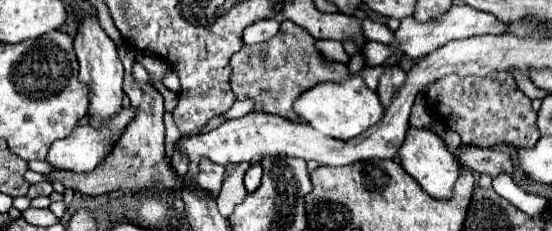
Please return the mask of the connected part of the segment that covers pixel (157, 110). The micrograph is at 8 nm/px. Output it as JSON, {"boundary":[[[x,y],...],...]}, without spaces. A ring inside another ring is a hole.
{"boundary":[[[123,45],[119,47],[119,59],[125,67],[125,81],[123,91],[131,99],[131,105],[137,107],[135,121],[125,129],[125,135],[117,141],[117,147],[109,153],[109,159],[101,163],[101,167],[89,171],[89,173],[75,173],[75,171],[55,171],[49,175],[49,179],[59,179],[65,187],[71,187],[75,191],[81,191],[85,195],[103,195],[117,189],[123,191],[141,191],[149,187],[157,187],[159,191],[177,191],[183,189],[185,177],[179,177],[175,169],[171,167],[171,161],[165,155],[165,125],[163,125],[163,95],[151,85],[151,83],[137,83],[131,75],[133,67],[133,51]]]}

